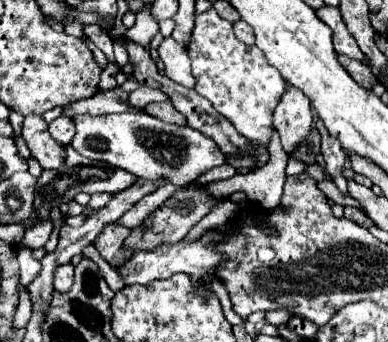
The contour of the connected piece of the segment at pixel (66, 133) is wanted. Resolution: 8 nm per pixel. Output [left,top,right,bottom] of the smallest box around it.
[49,116,73,146]

